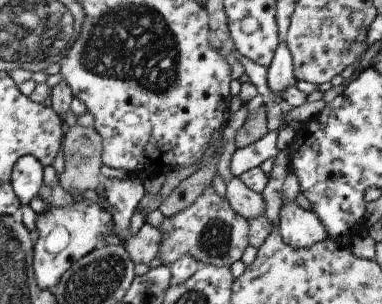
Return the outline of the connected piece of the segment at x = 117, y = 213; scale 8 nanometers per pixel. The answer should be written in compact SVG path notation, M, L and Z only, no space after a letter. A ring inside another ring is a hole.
M102 177L102 180L105 187L105 197L113 208L116 234L123 242L130 236L132 217L139 209L142 197L146 195L144 185L139 179L123 181L112 177Z

